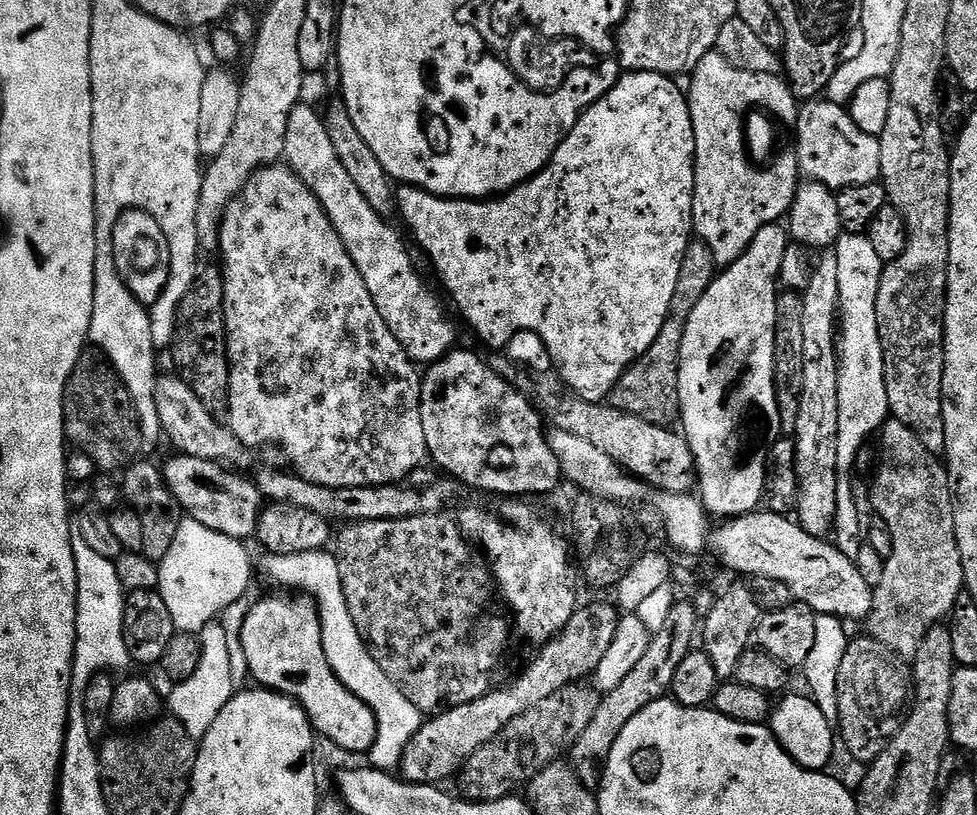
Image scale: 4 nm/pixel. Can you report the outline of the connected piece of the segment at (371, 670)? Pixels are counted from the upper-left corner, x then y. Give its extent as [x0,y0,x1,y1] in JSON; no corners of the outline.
[254,549,418,771]

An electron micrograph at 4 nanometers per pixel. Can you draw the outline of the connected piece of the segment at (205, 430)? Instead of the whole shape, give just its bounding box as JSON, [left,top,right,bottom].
[154,376,255,468]

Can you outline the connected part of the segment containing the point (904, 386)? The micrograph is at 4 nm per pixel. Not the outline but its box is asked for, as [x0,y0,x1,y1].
[877,200,948,454]

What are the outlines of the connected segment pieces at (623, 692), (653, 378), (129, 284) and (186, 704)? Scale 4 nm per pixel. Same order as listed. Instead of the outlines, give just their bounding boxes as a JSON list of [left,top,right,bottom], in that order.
[[572,628,674,762],[620,242,718,426],[112,210,170,306],[166,622,234,738]]

